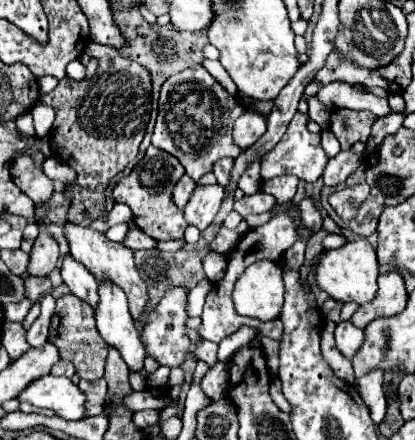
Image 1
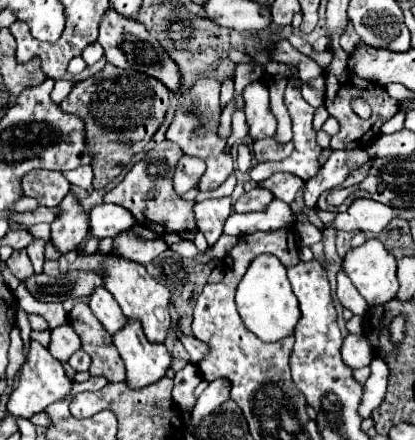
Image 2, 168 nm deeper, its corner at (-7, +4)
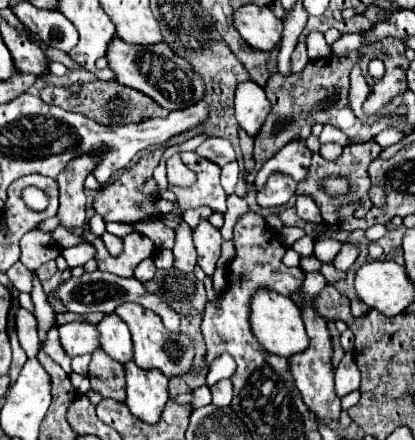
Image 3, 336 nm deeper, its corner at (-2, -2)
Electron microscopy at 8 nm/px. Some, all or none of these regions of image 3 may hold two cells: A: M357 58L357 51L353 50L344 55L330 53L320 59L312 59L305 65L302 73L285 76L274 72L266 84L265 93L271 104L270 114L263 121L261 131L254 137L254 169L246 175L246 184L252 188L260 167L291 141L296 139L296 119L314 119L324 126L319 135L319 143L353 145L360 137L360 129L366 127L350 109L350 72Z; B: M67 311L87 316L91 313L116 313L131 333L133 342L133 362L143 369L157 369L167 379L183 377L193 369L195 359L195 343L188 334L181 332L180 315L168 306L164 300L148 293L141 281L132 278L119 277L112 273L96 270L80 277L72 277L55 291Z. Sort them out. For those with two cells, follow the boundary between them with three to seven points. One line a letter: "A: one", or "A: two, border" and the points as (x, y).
A: two, border (323, 125), (328, 123), (336, 126), (354, 142)
B: two, border (115, 311), (122, 302), (136, 302), (152, 310), (169, 330), (180, 330)

